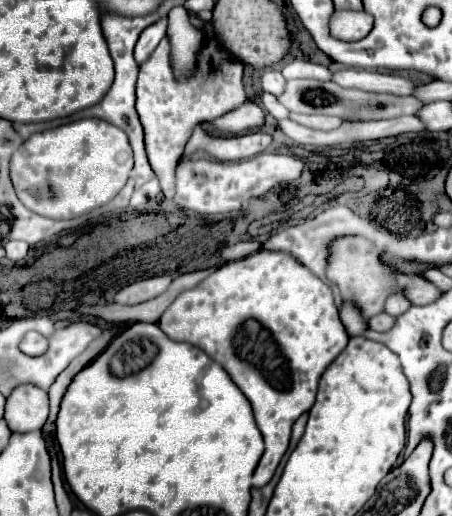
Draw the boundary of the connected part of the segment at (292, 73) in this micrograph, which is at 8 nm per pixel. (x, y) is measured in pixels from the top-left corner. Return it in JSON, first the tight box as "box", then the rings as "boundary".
{"box":[282,60,332,86],"boundary":[[[292,60],[290,64],[284,66],[282,74],[286,78],[286,86],[290,80],[296,80],[296,78],[316,78],[316,80],[330,80],[332,78],[332,72],[326,66],[312,64],[306,60]]]}

